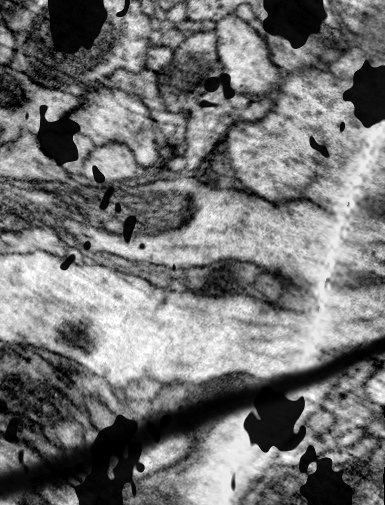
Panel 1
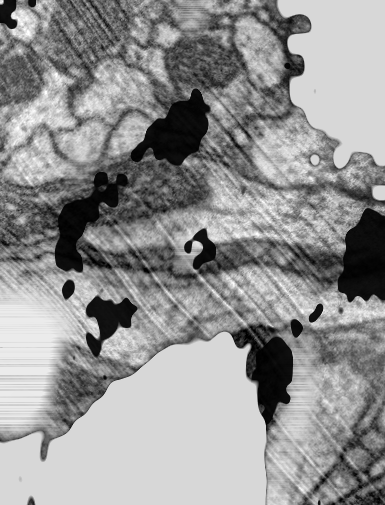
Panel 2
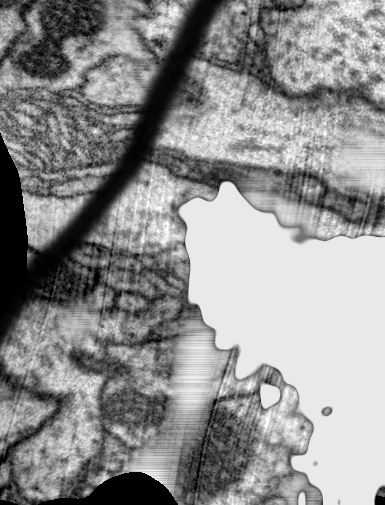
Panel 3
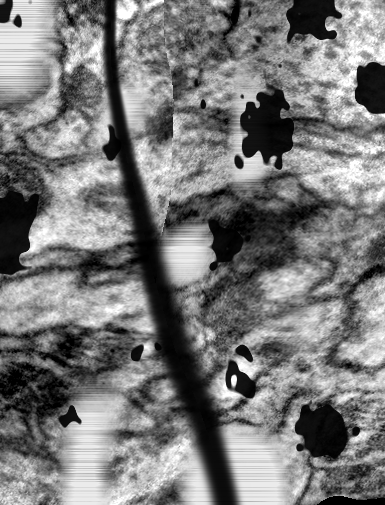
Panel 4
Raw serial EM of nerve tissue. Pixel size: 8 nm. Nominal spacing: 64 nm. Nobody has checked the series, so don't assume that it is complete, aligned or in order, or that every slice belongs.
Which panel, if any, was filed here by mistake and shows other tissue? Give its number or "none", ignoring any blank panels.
none

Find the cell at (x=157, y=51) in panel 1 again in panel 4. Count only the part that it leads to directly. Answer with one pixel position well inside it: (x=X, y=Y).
(x=124, y=6)

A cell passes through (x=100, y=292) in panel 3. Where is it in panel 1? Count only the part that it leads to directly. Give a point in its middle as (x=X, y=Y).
(x=73, y=436)

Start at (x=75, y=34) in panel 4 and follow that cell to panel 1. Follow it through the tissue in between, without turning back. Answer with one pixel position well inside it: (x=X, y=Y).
(x=112, y=116)

